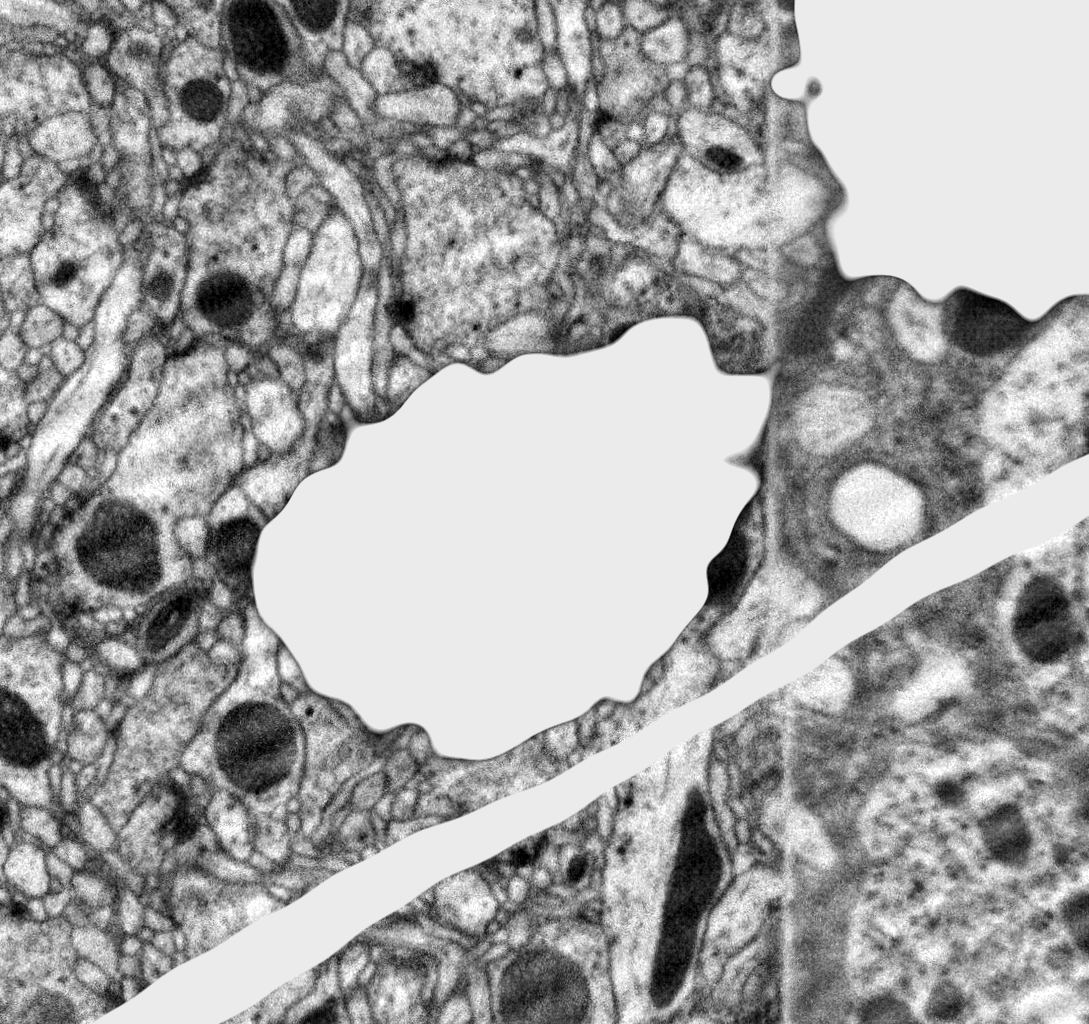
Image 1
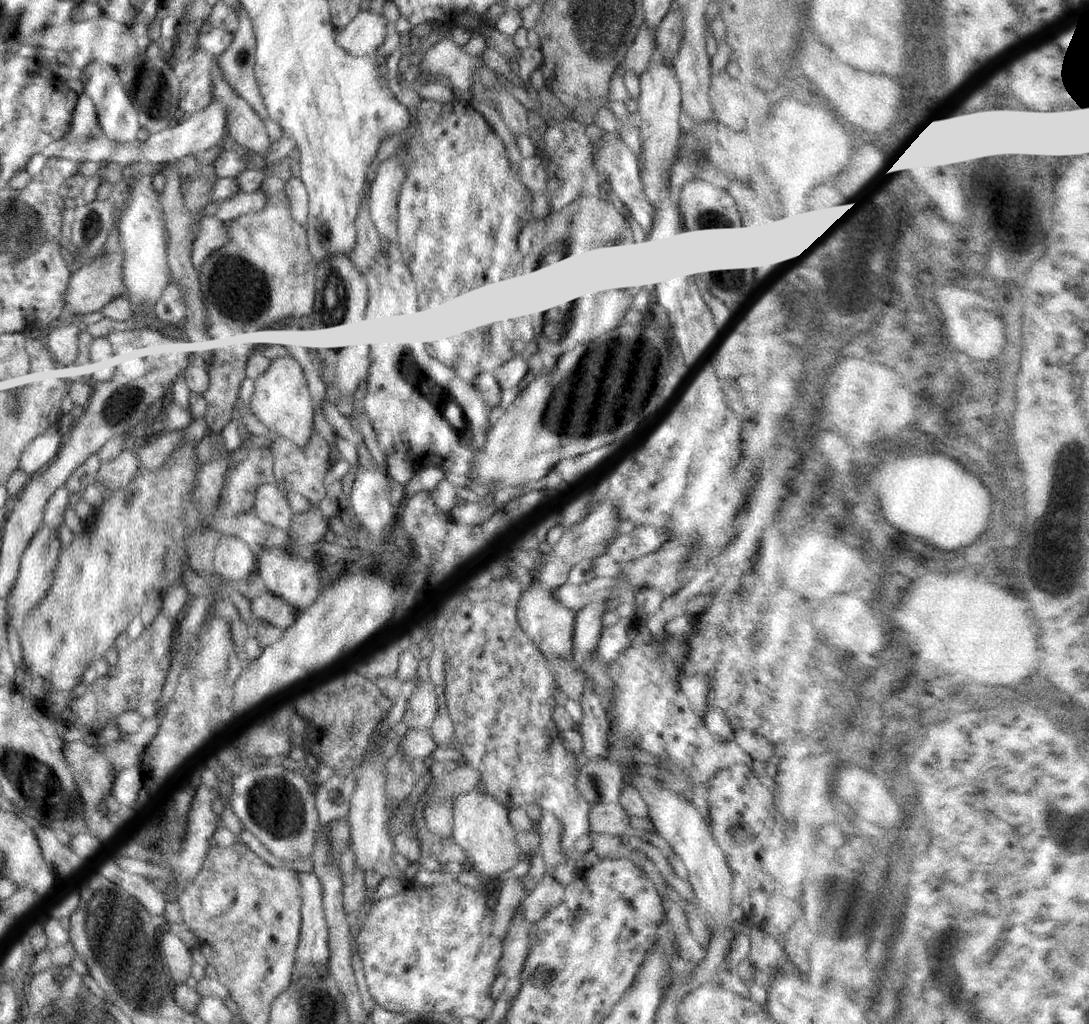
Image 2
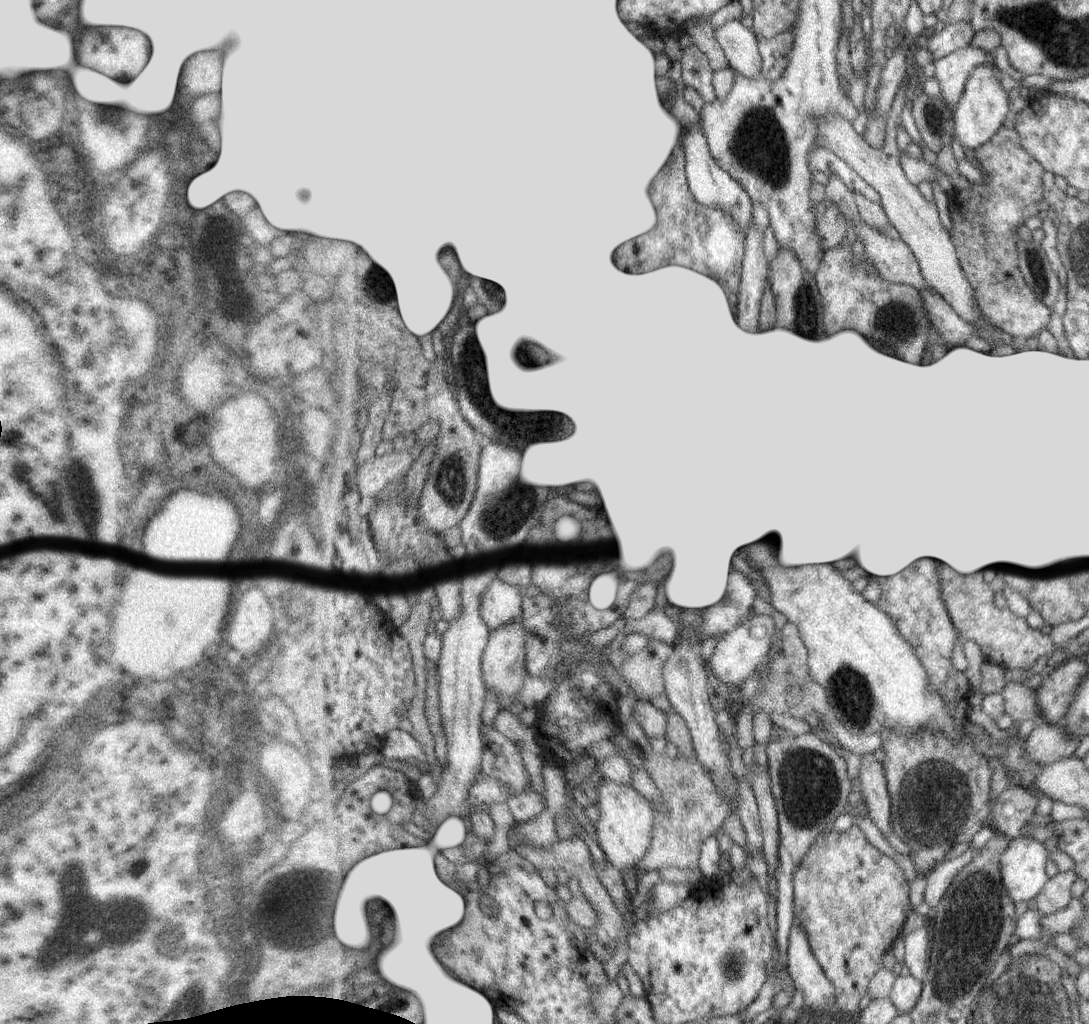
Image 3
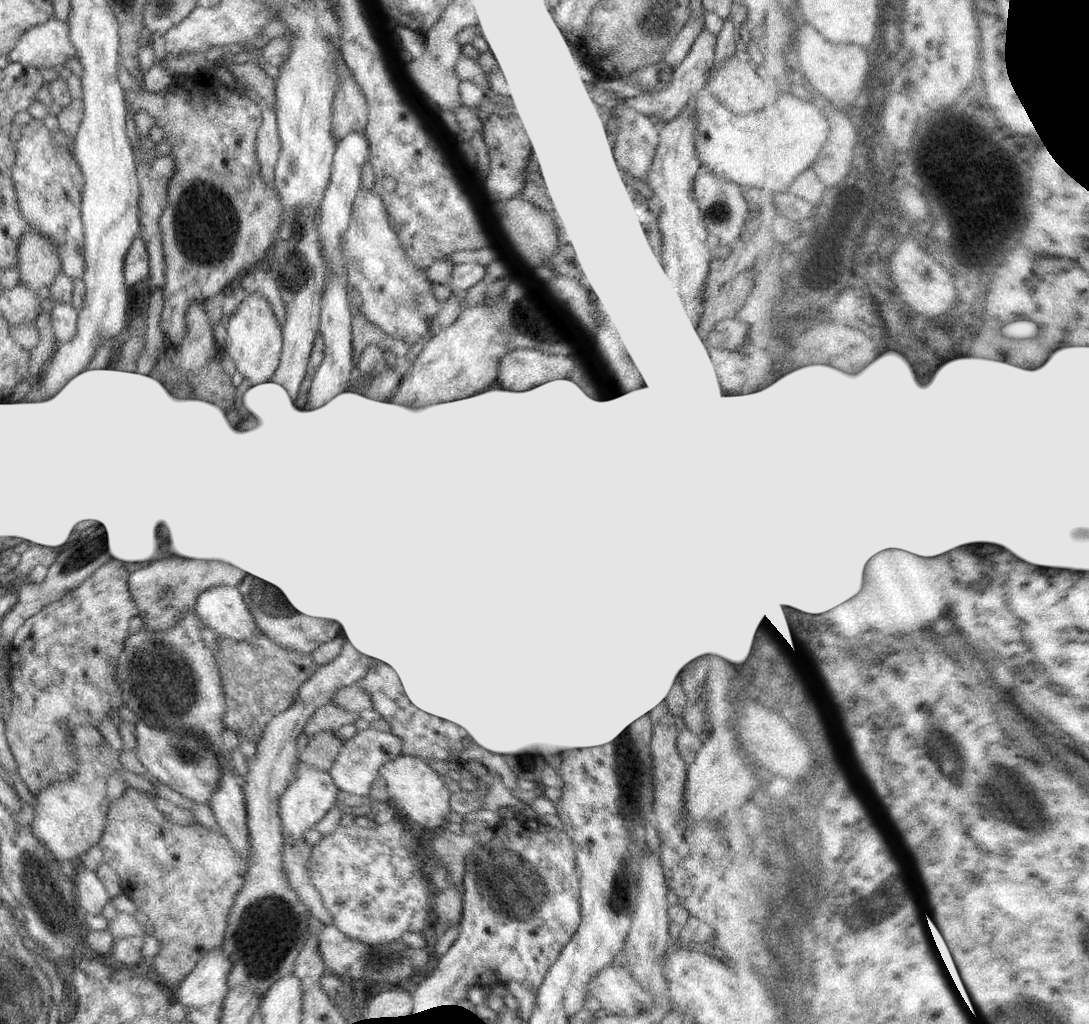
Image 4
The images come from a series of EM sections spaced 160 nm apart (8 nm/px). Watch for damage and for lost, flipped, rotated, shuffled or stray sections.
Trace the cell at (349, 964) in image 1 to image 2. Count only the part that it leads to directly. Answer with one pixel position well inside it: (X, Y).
(369, 841)

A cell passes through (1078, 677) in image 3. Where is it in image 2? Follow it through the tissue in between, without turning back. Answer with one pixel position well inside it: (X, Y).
(90, 771)

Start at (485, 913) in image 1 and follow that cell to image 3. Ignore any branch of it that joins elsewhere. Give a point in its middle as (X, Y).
(626, 818)

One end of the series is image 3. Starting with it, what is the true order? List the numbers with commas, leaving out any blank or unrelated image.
3, 2, 4, 1

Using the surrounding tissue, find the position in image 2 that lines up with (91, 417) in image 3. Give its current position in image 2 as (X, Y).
(1059, 401)

